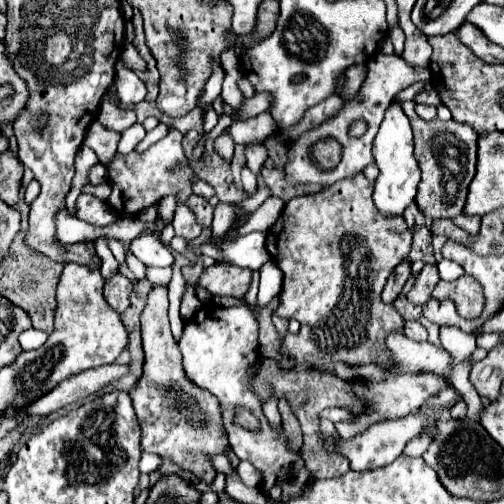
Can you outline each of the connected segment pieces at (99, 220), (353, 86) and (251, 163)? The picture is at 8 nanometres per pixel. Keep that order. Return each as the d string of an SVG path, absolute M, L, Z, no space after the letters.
M82 194L78 198L78 218L84 222L90 222L94 226L108 226L114 222L116 212L112 216L112 208L108 208L108 204L100 202L92 194Z
M356 64L352 68L346 70L346 82L344 82L344 88L340 92L340 96L344 100L348 98L354 98L356 92L360 90L360 84L364 82L364 76L366 76L366 66L364 64Z
M252 140L250 144L246 144L246 160L248 160L248 168L258 172L262 168L262 164L266 162L268 152L264 148L264 142L260 140Z

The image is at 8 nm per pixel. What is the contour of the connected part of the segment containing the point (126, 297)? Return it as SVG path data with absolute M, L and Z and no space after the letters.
M116 272L104 284L104 298L116 312L124 312L130 306L130 294L132 294L132 282L120 272Z

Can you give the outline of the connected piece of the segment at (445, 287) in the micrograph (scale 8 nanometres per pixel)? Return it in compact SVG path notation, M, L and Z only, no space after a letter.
M462 276L454 282L440 280L432 292L432 298L449 298L453 300L463 318L473 319L483 311L485 298L481 284L472 276Z

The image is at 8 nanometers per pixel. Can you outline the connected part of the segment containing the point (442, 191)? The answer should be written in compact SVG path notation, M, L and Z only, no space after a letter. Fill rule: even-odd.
M402 102L404 114L408 116L414 130L414 156L422 168L422 180L418 184L416 204L418 208L434 220L454 218L462 212L466 204L468 184L474 178L476 166L476 142L478 136L472 128L458 124L453 119L442 122L438 119L427 122L414 112L414 102ZM440 136L440 138L438 138ZM454 136L456 140L454 140Z

